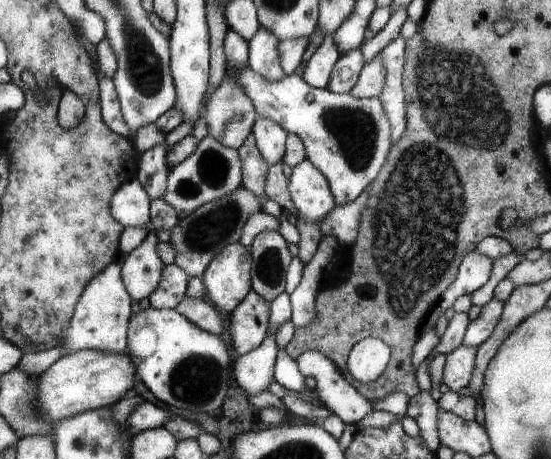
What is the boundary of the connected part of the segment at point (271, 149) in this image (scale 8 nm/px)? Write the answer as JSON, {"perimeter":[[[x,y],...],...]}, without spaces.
{"perimeter":[[[259,117],[255,119],[253,127],[251,127],[251,135],[255,137],[257,149],[263,155],[263,159],[269,165],[275,165],[283,159],[285,155],[285,143],[289,137],[289,131],[285,131],[281,125],[277,125],[275,121],[267,119],[267,117]]]}

